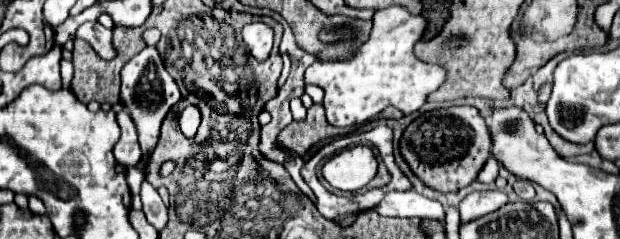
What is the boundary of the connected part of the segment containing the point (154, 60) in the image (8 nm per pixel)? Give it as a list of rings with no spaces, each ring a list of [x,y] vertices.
[[[150,28],[142,34],[142,38],[146,42],[146,48],[140,54],[136,54],[122,70],[120,102],[124,104],[124,108],[128,110],[128,114],[132,116],[132,120],[136,124],[138,140],[140,140],[140,148],[144,152],[144,156],[150,156],[150,152],[158,144],[162,120],[166,118],[170,108],[180,100],[180,90],[178,90],[178,84],[174,82],[174,78],[166,72],[162,58],[158,56],[156,42],[160,40],[160,32],[156,28]]]

